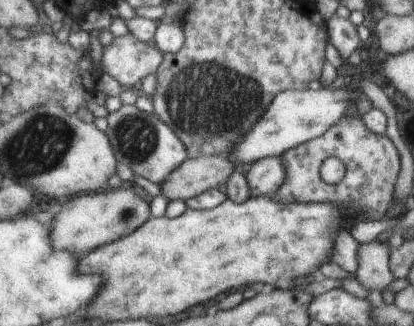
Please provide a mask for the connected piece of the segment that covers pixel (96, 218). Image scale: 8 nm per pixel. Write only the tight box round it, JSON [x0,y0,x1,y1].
[54,185,150,253]

